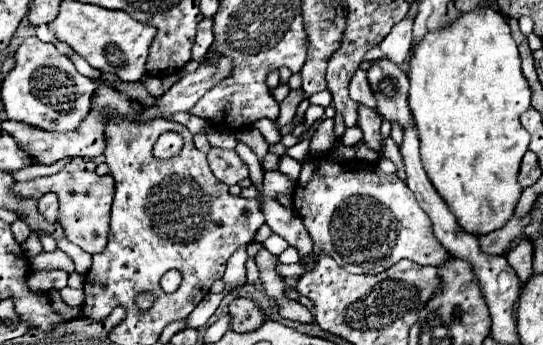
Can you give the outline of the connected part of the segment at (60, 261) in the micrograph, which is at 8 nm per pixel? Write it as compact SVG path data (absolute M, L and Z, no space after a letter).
M48 252L48 254L38 254L30 261L33 270L66 270L66 272L74 272L74 264L72 260L62 252Z

